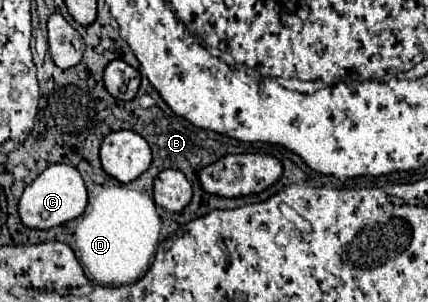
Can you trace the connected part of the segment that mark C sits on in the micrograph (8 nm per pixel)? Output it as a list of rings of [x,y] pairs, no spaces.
[[[54,163],[48,169],[44,169],[26,189],[18,205],[20,219],[30,229],[50,229],[56,225],[62,225],[70,219],[76,219],[86,209],[86,185],[80,177],[80,173],[72,165]]]

